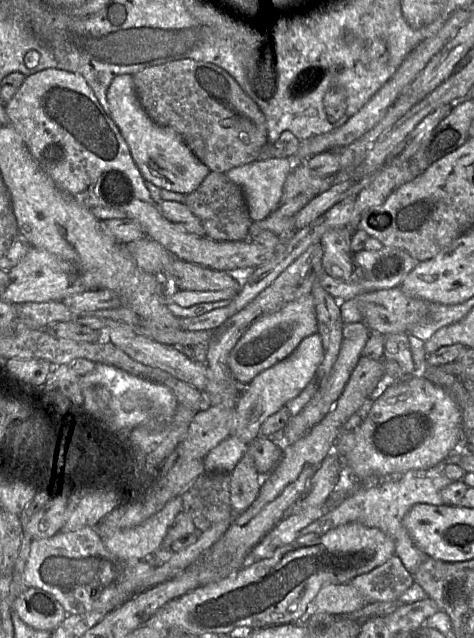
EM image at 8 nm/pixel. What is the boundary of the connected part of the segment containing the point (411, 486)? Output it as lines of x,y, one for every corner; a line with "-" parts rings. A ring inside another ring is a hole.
414,470
393,474
381,479
376,484
354,491
329,512
304,527
298,537
309,533
315,533
320,537
333,528
351,522
361,523
367,527
376,527
394,540
396,555
401,558
406,569
413,575
428,556
412,540
404,526
404,518
415,504
445,504
441,498
441,490
452,481
442,473
431,474
428,477
419,476

